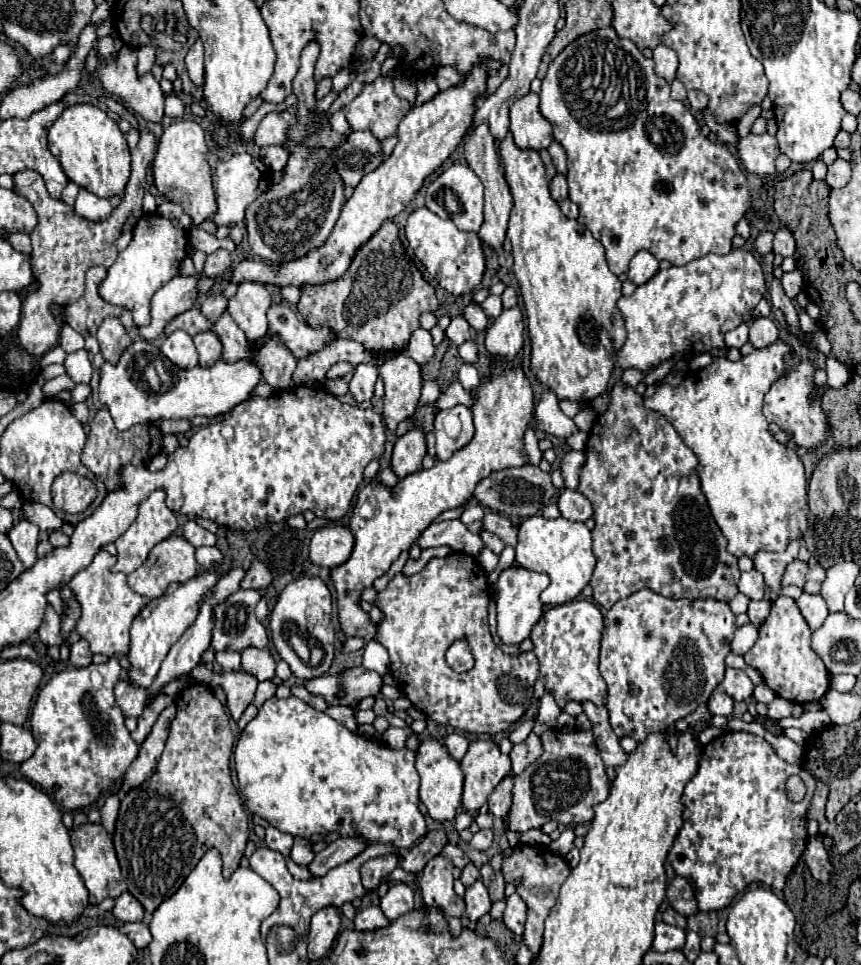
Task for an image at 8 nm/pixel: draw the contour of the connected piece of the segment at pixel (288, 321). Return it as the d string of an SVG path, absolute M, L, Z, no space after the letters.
M272 305L268 309L268 333L260 341L256 341L256 347L264 347L270 335L278 335L286 349L292 351L296 359L302 359L314 351L320 351L328 343L334 341L334 335L330 329L312 329L304 321L296 317L296 313L288 305Z

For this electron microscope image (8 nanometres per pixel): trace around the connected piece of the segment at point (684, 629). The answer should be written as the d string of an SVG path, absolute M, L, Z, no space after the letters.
M642 589L626 599L620 599L618 603L612 605L612 609L606 611L604 615L604 633L602 633L602 649L600 649L600 675L608 685L608 701L606 707L610 711L610 725L614 729L614 733L618 737L632 737L634 741L644 741L644 737L648 737L648 733L660 733L660 729L668 729L674 721L686 717L688 713L692 713L698 705L706 703L710 699L710 695L714 693L714 689L718 687L718 683L724 679L724 659L730 653L730 641L734 637L736 631L736 617L730 611L728 603L724 601L716 601L716 599L668 599L664 595L658 595L650 589Z

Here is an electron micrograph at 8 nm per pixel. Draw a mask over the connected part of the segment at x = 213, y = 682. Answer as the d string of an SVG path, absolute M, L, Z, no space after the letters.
M204 665L192 669L192 679L208 687L220 687L226 695L226 705L234 721L238 721L246 711L246 707L254 701L254 693L258 685L258 681L248 673L234 673L234 671L212 673Z

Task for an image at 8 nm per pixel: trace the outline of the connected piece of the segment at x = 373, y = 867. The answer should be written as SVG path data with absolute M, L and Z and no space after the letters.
M394 853L366 861L362 865L362 885L364 885L364 889L376 889L380 879L390 875L398 867L398 863L400 863L398 855L394 855Z

